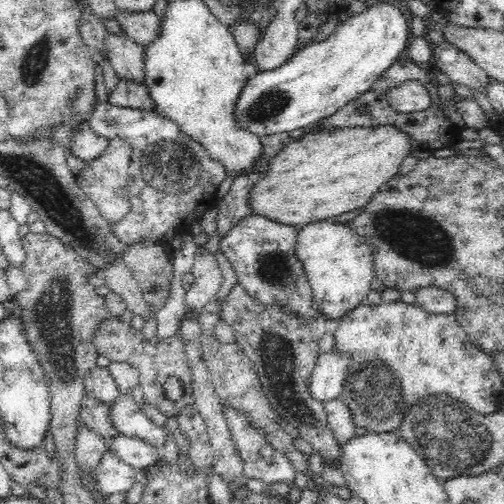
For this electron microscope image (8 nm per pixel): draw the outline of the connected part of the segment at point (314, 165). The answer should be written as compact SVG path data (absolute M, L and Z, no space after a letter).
M350 125L304 133L284 145L252 186L250 213L300 228L365 207L415 149L412 137L394 125Z

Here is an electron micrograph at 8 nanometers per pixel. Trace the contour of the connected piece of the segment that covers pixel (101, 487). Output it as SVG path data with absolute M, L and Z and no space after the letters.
M106 451L100 459L100 464L94 473L96 480L91 483L93 487L86 487L88 492L102 493L104 497L114 493L127 493L136 480L137 469L123 463L114 453Z

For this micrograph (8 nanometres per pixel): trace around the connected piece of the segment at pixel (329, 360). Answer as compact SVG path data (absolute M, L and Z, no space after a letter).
M326 352L317 358L308 391L314 399L324 402L334 400L351 374L353 356L344 352Z

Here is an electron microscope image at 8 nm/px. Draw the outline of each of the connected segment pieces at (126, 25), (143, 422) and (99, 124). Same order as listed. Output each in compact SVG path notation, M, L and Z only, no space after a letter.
M118 10L114 21L118 21L118 26L122 27L124 34L143 46L148 46L158 38L162 26L162 19L153 10L134 12L134 14Z
M137 393L120 395L110 407L110 417L119 434L139 438L160 449L168 440L168 431L157 426L140 409Z
M104 101L94 108L88 123L98 136L108 140L114 137L126 139L132 145L130 164L127 164L126 184L126 191L129 194L129 211L120 220L110 222L111 234L123 244L129 245L142 237L168 241L173 229L180 236L198 231L204 213L217 206L216 193L225 177L225 168L218 163L218 160L210 159L198 142L182 132L178 124L162 115L157 109L120 107Z

